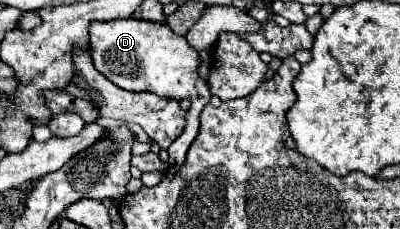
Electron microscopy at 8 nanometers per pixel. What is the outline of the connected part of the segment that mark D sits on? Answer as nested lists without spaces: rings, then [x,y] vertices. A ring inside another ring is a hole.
[[[109,20],[109,22],[91,22],[89,26],[89,36],[91,36],[91,58],[95,68],[113,84],[117,84],[123,90],[131,92],[153,92],[157,96],[165,98],[175,98],[191,100],[189,108],[189,120],[183,130],[183,142],[173,142],[169,146],[169,166],[181,164],[187,156],[187,150],[191,142],[195,140],[199,132],[199,114],[205,104],[209,104],[211,92],[207,88],[207,82],[203,82],[197,76],[199,68],[199,54],[189,46],[189,42],[183,36],[173,34],[167,24],[159,22],[149,22],[149,20]]]

